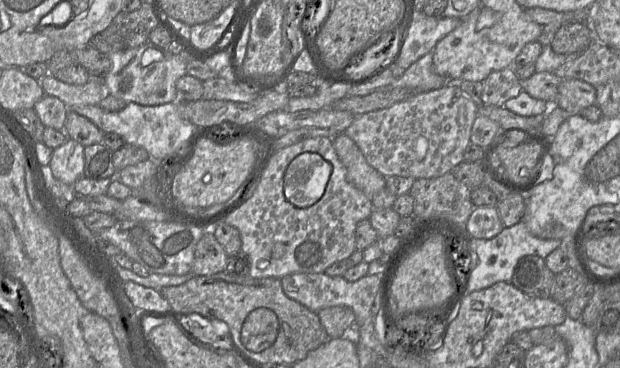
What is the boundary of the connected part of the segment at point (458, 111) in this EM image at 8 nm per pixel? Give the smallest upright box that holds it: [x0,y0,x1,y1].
[344,82,479,178]

